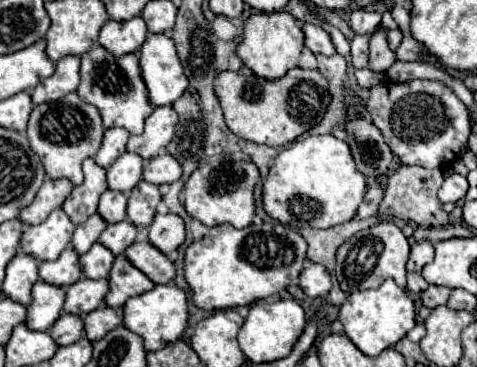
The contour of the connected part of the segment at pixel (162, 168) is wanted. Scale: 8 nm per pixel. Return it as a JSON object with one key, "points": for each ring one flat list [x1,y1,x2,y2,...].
{"points":[[163,152,151,160,145,162,143,166,143,180,149,182,149,184,155,184,155,186,161,186,161,184,173,184,181,178,181,166,179,162]]}

